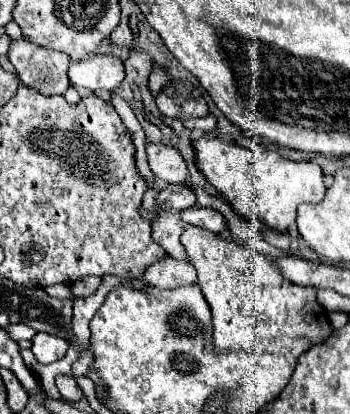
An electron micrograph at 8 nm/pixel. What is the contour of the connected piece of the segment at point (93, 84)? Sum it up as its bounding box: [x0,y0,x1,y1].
[68,54,124,92]

